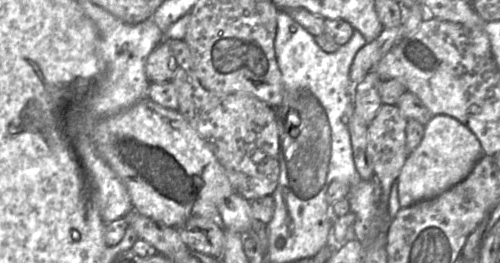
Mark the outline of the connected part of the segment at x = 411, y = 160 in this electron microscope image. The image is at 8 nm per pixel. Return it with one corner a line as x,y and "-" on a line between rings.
447,115
432,116
424,126
420,144
408,155
397,178
400,208
435,198
457,185
468,177
483,154
479,140
468,127

